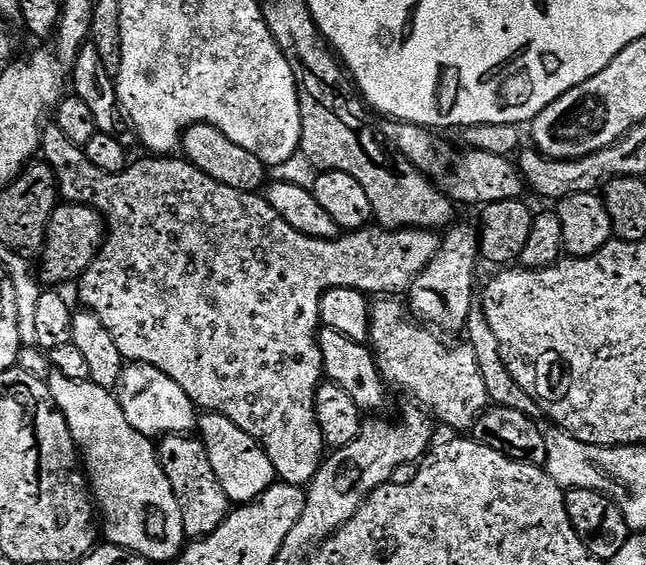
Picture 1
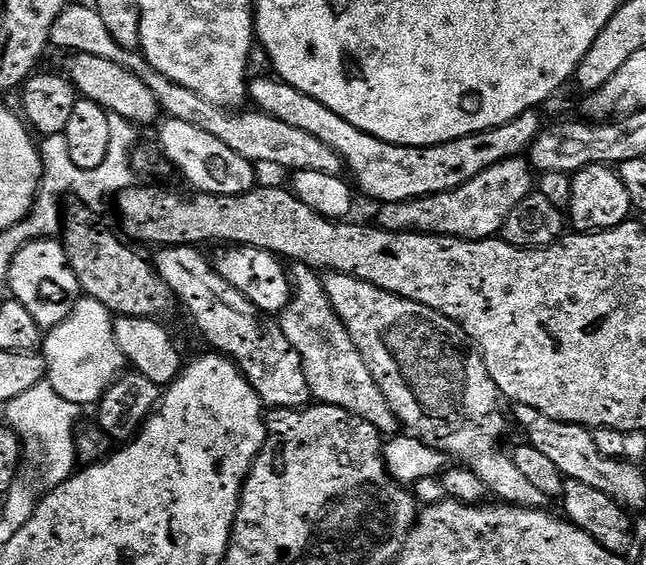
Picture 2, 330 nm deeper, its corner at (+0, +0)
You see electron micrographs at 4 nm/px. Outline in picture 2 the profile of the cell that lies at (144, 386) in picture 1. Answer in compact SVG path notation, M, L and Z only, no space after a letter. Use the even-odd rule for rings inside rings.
M84 298L77 303L66 322L51 329L43 337L42 355L46 380L62 398L81 406L96 406L108 393L108 389L120 379L126 361L114 338L113 323L112 313L106 310L106 306L102 306L102 302Z

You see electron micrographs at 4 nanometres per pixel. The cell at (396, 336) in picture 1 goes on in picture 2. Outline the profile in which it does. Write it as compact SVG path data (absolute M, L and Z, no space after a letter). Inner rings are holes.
M328 272L323 277L323 282L332 308L346 326L354 346L358 346L358 354L362 354L370 374L374 374L374 382L378 382L378 390L386 394L386 402L390 402L390 410L394 410L401 425L422 443L440 449L445 457L452 459L453 456L456 459L453 461L471 468L474 474L478 474L478 478L482 478L489 493L503 503L515 504L518 508L547 509L550 504L549 496L542 494L542 490L535 486L530 486L530 481L519 472L518 466L514 466L507 451L500 452L500 439L504 436L504 416L496 412L496 383L490 378L486 362L480 349L473 345L472 339L450 318L430 310L430 306L410 302L353 276Z

